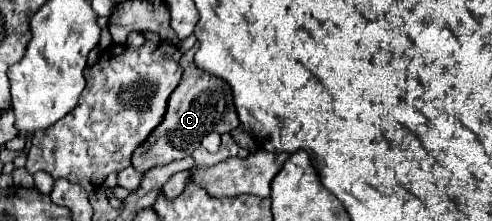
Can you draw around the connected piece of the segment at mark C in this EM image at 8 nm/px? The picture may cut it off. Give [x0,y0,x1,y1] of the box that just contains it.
[132,45,240,173]

